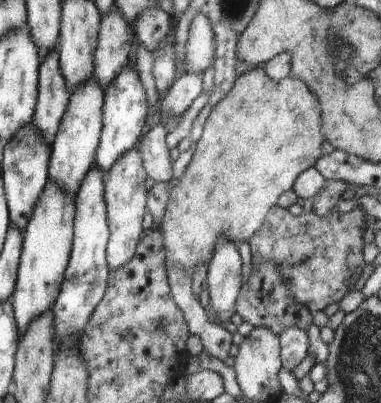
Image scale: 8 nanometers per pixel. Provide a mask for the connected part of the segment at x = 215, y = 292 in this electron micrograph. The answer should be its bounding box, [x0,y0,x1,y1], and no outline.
[205,238,242,323]

